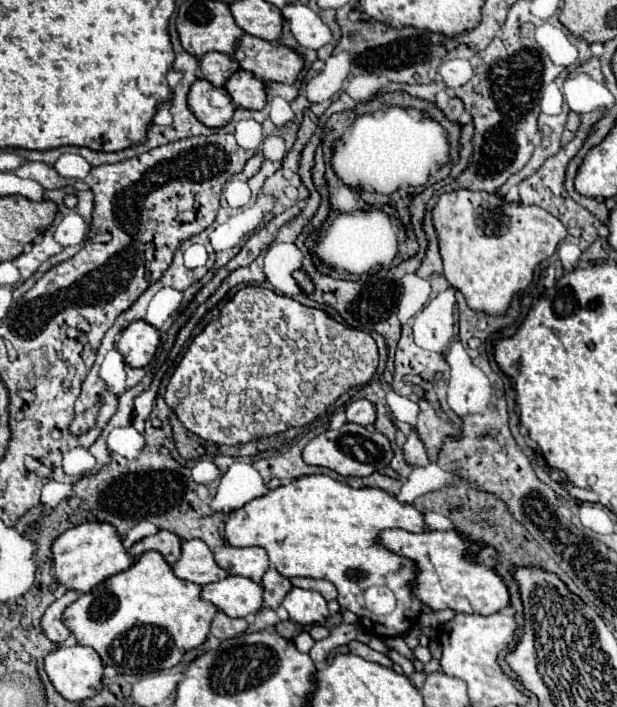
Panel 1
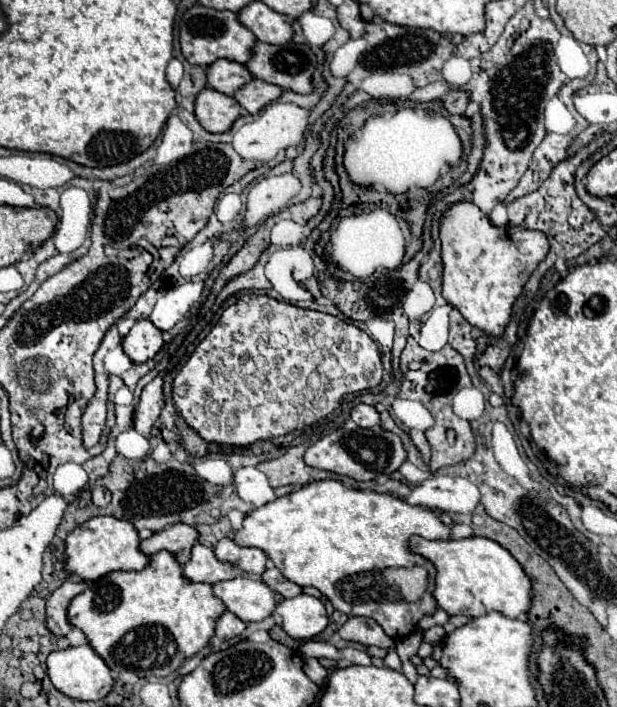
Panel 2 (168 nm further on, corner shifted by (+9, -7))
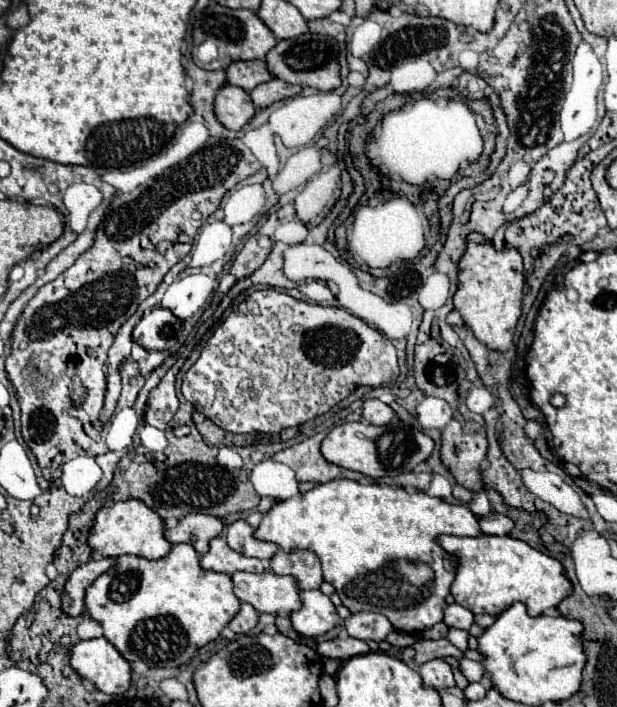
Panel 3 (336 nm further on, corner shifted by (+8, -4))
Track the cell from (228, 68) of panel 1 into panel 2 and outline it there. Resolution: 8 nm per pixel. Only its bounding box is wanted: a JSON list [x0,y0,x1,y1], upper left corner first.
[206,59,252,95]

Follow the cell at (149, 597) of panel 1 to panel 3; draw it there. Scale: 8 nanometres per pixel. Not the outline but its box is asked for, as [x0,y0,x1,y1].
[85,544,241,668]

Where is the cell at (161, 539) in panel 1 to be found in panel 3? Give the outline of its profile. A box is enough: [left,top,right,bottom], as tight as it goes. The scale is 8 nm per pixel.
[165,514,225,554]

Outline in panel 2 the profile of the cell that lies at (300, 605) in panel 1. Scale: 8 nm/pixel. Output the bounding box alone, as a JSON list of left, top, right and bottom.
[274,593,330,641]

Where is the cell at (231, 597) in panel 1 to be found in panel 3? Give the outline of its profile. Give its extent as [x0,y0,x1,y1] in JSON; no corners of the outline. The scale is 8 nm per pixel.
[233,570,303,614]

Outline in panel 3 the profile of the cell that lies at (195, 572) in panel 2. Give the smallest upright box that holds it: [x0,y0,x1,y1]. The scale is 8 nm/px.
[201,536,263,574]

